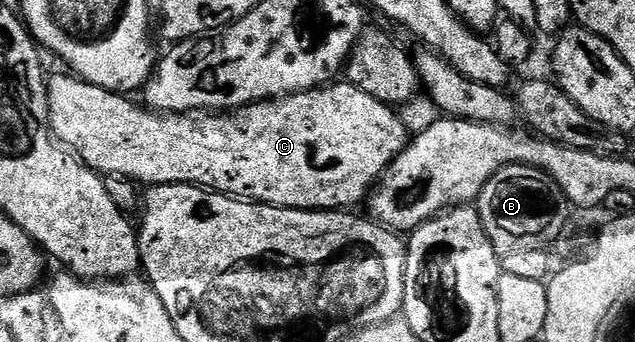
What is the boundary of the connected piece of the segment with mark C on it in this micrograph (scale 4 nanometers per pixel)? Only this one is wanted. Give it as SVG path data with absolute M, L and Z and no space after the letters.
M71 73L56 75L47 80L48 84L48 115L52 119L52 134L60 138L60 142L75 153L91 171L101 177L119 175L137 185L174 185L185 183L191 187L203 187L210 191L219 191L222 195L231 195L233 199L243 199L249 203L265 203L271 207L289 207L299 211L330 211L333 209L352 209L355 203L363 204L370 192L379 183L384 170L394 162L410 142L410 132L404 120L396 115L391 106L374 97L370 93L362 93L352 83L333 81L323 87L311 87L308 91L297 91L295 95L281 95L279 99L264 99L260 103L251 103L245 107L237 107L231 113L157 113L151 109L141 109L131 103L131 98L115 91L107 91L98 85L88 83Z

